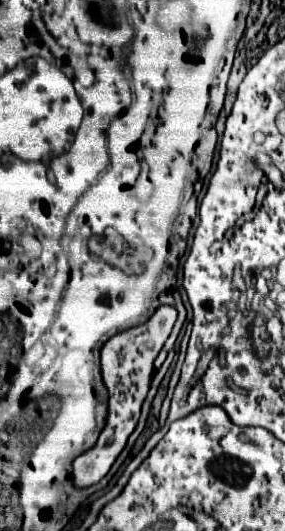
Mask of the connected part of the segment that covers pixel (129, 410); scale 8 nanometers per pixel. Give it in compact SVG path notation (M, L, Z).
M160 306L158 312L146 324L140 324L140 326L130 328L122 334L116 334L104 344L104 348L102 348L102 378L104 378L104 384L110 394L108 422L98 438L98 444L74 460L72 476L74 476L76 486L80 486L80 488L92 486L100 478L104 478L108 474L110 466L114 464L114 460L118 458L118 454L122 452L122 448L126 446L128 436L134 432L134 428L138 424L142 402L144 402L144 398L150 390L150 384L152 384L154 360L160 354L164 342L168 340L174 322L176 322L176 308Z

